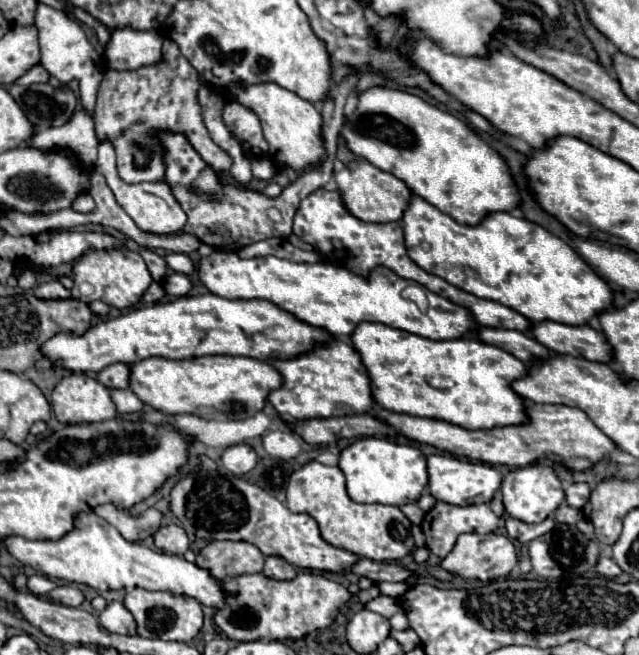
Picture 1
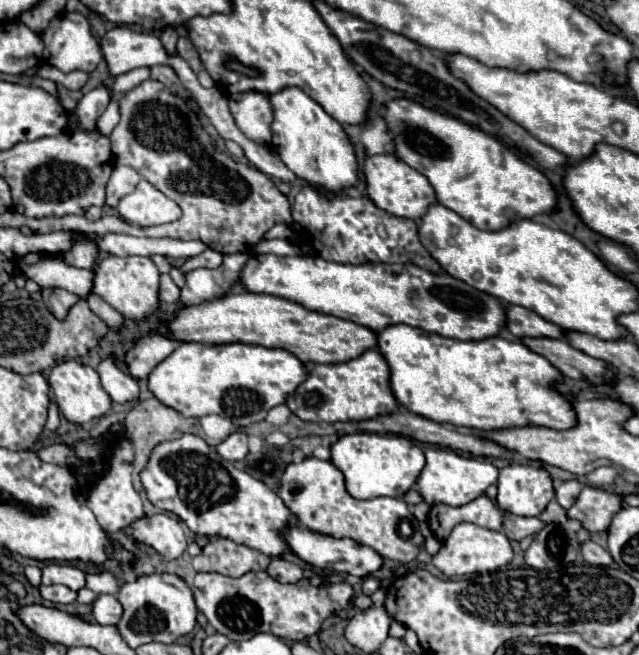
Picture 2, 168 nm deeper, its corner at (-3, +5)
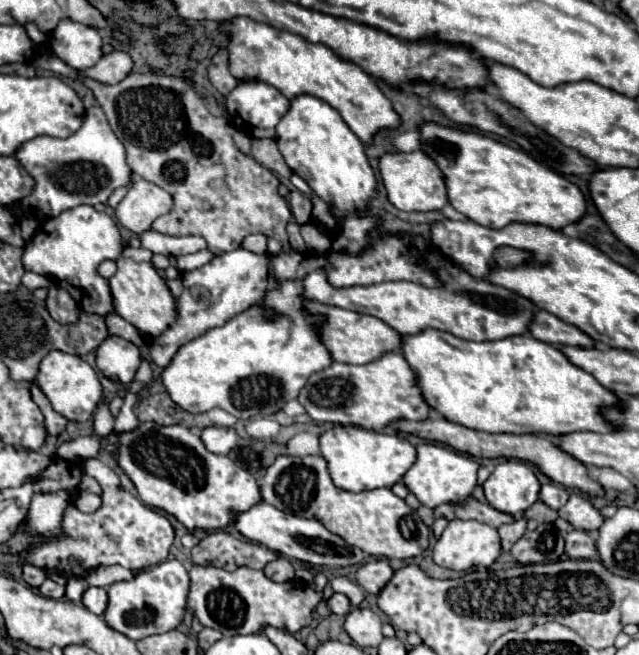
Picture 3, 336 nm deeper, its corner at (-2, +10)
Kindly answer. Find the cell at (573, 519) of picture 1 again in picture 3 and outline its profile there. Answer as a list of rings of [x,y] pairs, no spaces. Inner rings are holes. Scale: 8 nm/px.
[[[537,500],[527,512],[525,512],[525,518],[533,518],[537,522],[555,522],[557,520],[557,510],[549,508],[547,504],[541,504],[541,500]]]

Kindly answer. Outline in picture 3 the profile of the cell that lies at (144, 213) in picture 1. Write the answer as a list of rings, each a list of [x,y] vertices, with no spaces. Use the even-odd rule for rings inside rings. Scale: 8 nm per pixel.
[[[137,178],[127,196],[115,208],[117,220],[131,232],[141,234],[151,228],[153,220],[171,212],[173,198],[157,184]]]

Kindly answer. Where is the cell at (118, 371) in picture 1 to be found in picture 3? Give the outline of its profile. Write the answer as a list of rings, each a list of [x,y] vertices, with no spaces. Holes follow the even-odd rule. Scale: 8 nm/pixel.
[[[245,248],[223,252],[201,268],[183,274],[183,294],[177,298],[177,318],[163,334],[149,342],[149,358],[153,364],[165,368],[179,346],[205,334],[215,326],[223,326],[229,318],[245,312],[257,304],[265,294],[267,284],[267,254],[253,254]]]

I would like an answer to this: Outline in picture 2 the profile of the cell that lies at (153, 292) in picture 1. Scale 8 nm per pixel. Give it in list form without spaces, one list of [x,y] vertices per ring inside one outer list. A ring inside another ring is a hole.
[[[162,275],[160,277],[160,301],[164,301],[164,303],[176,303],[178,297],[180,297],[180,289],[172,281],[172,277],[170,275]]]

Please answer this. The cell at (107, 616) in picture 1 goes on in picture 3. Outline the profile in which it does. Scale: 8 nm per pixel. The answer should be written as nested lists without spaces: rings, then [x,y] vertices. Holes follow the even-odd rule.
[[[87,588],[87,592],[83,594],[83,604],[97,616],[105,614],[107,602],[109,602],[109,596],[107,596],[107,590],[103,588]]]

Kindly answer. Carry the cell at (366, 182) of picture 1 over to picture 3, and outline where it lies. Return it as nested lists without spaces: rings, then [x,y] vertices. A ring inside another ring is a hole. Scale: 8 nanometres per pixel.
[[[421,150],[393,152],[379,158],[379,174],[387,190],[389,202],[403,212],[431,212],[441,210],[447,204],[447,190],[437,164]]]

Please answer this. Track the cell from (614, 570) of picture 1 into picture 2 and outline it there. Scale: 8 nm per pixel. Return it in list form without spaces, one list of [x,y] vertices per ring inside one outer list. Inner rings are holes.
[[[584,541],[580,545],[580,553],[588,565],[612,565],[610,553],[594,541]]]

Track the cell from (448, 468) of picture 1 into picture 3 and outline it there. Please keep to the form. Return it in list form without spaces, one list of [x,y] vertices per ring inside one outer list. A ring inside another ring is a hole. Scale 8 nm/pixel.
[[[419,444],[417,462],[407,470],[403,482],[423,506],[435,508],[445,502],[463,502],[467,496],[471,496],[473,488],[477,486],[477,470],[479,462],[475,462],[471,456],[439,444]]]

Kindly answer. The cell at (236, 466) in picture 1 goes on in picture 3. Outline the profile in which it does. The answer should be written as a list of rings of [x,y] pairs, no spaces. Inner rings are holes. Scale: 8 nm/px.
[[[209,426],[203,430],[201,434],[203,444],[207,446],[209,452],[215,454],[229,454],[229,450],[233,450],[237,446],[237,432],[233,428],[219,428],[219,426]]]

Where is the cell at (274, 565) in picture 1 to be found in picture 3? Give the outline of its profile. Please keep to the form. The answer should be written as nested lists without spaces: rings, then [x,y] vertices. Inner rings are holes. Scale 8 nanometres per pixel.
[[[279,556],[277,560],[273,560],[273,562],[269,562],[267,566],[265,566],[265,570],[263,570],[271,580],[275,580],[275,582],[287,582],[287,580],[293,580],[293,566],[291,566],[291,562],[285,558],[285,556]]]

